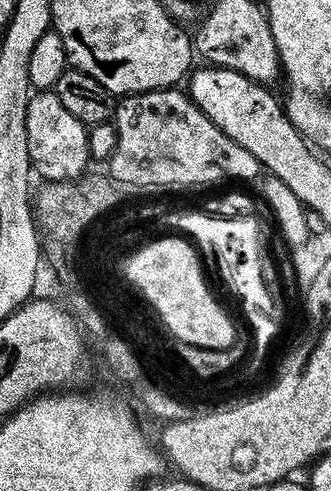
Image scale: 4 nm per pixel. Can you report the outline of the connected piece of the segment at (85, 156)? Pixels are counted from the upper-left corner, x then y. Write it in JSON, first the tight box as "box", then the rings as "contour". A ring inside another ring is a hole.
{"box":[27,90,91,181],"contour":[[[37,90],[32,93],[27,102],[27,145],[30,150],[30,162],[32,171],[38,176],[41,175],[42,181],[46,180],[75,180],[86,171],[85,168],[91,164],[89,155],[89,135],[86,125],[75,118],[75,114],[70,114],[64,107],[63,102],[59,102],[56,91]]]}

